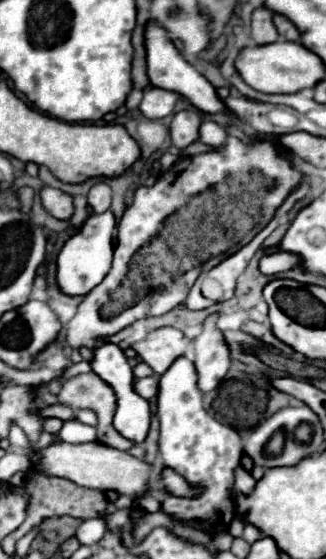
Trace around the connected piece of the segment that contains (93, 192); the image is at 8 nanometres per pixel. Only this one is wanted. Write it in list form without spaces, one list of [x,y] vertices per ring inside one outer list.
[[[97,182],[91,190],[89,190],[89,194],[87,194],[87,200],[89,200],[89,206],[93,208],[93,212],[105,212],[105,210],[109,210],[109,206],[111,206],[111,188],[109,188],[109,184],[105,184],[105,182]]]

